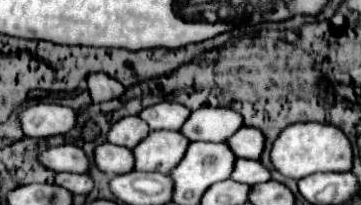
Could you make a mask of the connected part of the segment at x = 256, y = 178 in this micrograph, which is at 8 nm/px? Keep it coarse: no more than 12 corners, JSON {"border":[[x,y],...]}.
{"border":[[236,158],[232,180],[254,186],[270,180],[258,160]]}

